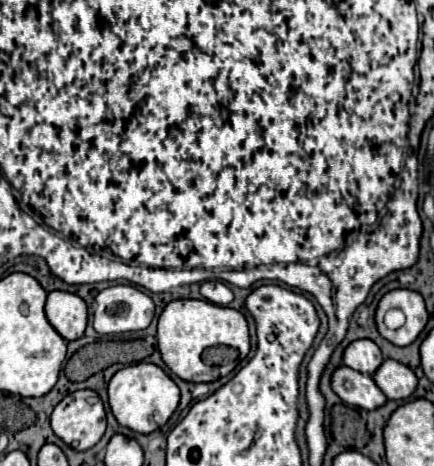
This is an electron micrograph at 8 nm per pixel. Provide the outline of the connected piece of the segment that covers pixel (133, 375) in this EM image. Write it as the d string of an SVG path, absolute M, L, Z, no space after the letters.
M133 363L119 369L109 381L109 407L119 425L137 433L151 433L167 423L179 405L179 387L175 381L153 363Z

